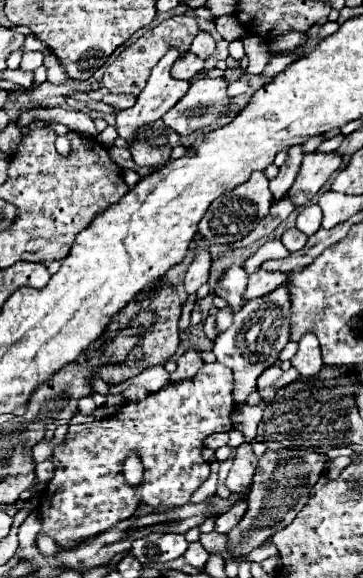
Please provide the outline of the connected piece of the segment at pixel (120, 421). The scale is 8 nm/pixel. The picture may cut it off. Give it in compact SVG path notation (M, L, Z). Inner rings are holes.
M220 362L204 364L194 380L168 384L156 394L148 394L140 402L128 402L110 418L92 420L86 424L70 426L66 438L54 448L54 478L48 482L48 488L40 500L40 518L42 534L48 534L56 540L58 546L80 542L80 538L92 538L108 526L130 518L140 502L152 502L152 506L182 506L190 502L196 488L210 476L210 464L200 456L204 444L202 440L214 432L232 430L232 370L220 366ZM128 454L138 454L144 462L142 490L134 490L122 478L122 464Z

